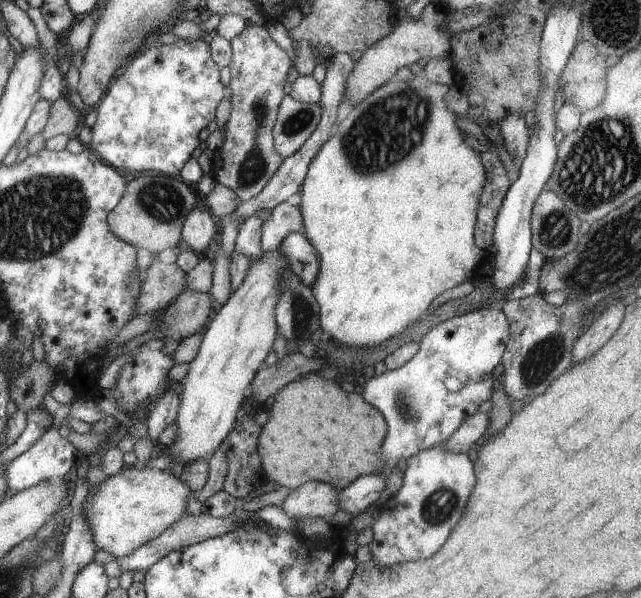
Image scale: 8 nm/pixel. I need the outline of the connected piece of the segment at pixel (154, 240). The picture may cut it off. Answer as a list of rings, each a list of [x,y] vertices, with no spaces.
[[[145,171],[132,175],[126,181],[124,195],[108,212],[108,227],[136,249],[143,248],[149,254],[161,254],[166,249],[183,249],[181,227],[184,226],[185,216],[197,204],[202,204],[203,196],[197,192],[194,183],[187,182],[181,176],[165,176],[161,172]]]

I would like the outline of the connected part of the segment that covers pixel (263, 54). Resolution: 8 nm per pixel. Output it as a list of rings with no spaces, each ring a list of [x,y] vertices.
[[[249,24],[237,36],[230,40],[232,55],[228,64],[230,70],[229,102],[231,106],[228,120],[224,123],[223,130],[225,139],[215,154],[215,166],[211,173],[214,181],[225,188],[230,188],[240,202],[251,200],[259,194],[269,178],[275,174],[284,157],[276,151],[275,137],[272,127],[275,126],[276,115],[279,112],[281,98],[283,96],[283,82],[285,74],[291,66],[291,60],[287,58],[285,50],[279,48],[264,25]]]

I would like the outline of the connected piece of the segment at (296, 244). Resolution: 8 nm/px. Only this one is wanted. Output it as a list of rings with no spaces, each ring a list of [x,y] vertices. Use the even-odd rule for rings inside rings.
[[[287,234],[279,243],[279,254],[307,288],[316,283],[319,258],[303,234]]]

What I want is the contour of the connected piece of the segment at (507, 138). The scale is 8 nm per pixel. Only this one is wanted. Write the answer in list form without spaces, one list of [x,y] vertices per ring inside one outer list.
[[[515,112],[499,124],[499,128],[507,155],[519,166],[525,158],[530,129],[527,128],[523,117]]]

